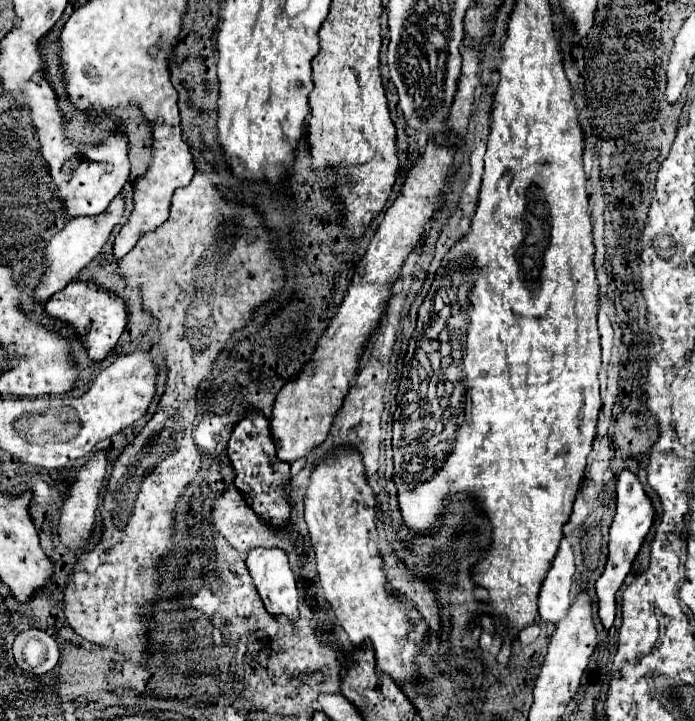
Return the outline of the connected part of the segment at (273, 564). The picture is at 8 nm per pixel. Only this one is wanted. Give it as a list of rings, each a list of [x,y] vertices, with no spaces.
[[[256,548],[248,554],[246,566],[254,578],[254,584],[258,588],[258,594],[262,596],[262,602],[266,610],[272,616],[286,616],[288,620],[298,620],[298,586],[296,576],[288,566],[288,556],[280,548]]]

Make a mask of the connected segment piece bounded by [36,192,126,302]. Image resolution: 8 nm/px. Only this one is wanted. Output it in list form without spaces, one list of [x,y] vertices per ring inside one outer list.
[[[120,192],[102,214],[72,218],[72,220],[48,242],[48,246],[46,246],[46,274],[44,274],[44,280],[40,282],[40,286],[38,286],[38,290],[36,290],[36,300],[46,302],[54,292],[62,290],[68,282],[72,282],[72,280],[78,276],[78,272],[80,272],[84,266],[88,266],[88,264],[102,252],[102,246],[108,242],[112,230],[114,230],[116,224],[120,222],[120,218],[122,218],[122,214],[124,214],[124,208],[126,208],[126,202],[124,202],[124,194]]]

